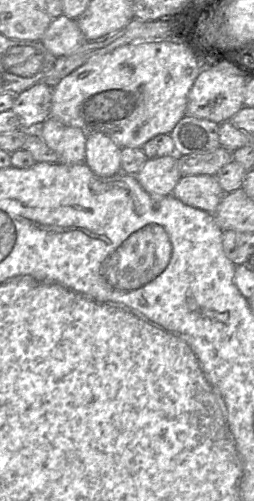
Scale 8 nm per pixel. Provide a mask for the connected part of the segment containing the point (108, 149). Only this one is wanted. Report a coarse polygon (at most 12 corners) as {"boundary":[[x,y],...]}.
{"boundary":[[87,134],[84,163],[103,177],[121,172],[121,147]]}

